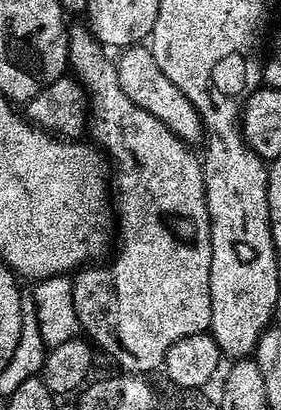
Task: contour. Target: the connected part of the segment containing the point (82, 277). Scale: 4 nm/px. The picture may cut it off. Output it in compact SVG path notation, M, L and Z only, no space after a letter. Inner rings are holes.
M71 25L68 33L69 65L72 67L73 77L78 79L88 95L88 134L95 138L93 141L112 159L112 182L116 187L117 201L118 198L122 201L122 207L117 207L116 210L122 243L119 246L117 243L116 253L105 264L91 264L73 275L72 300L78 325L85 337L101 353L103 350L118 368L146 376L149 375L149 370L154 370L157 366L159 369L165 363L168 348L172 348L176 340L184 340L184 336L204 334L210 329L212 240L206 207L204 166L199 155L197 158L190 151L193 149L188 143L180 140L180 136L176 136L176 132L172 132L172 128L168 128L164 120L156 120L152 112L132 104L132 100L124 96L124 92L118 87L117 65L111 59L110 62L106 59L107 51L95 39L89 25Z

